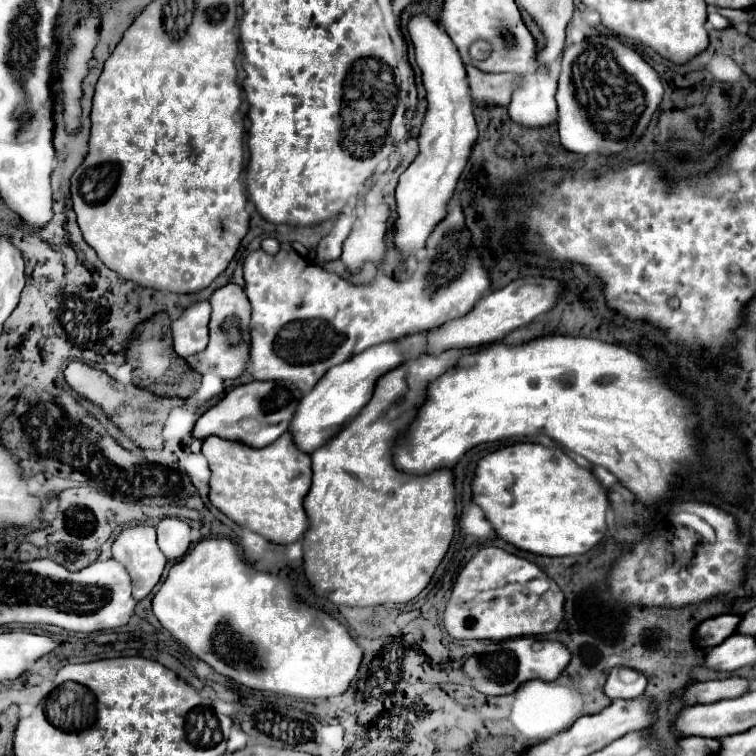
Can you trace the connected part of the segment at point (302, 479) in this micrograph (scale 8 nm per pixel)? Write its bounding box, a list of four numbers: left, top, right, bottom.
[203,431,311,545]

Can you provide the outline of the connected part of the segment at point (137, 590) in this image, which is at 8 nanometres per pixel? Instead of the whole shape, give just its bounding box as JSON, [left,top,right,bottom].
[113,525,167,601]

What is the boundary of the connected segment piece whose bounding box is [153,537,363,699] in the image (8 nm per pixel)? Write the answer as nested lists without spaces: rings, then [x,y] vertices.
[[[209,537],[199,541],[187,555],[183,555],[171,569],[167,579],[163,581],[163,585],[159,587],[159,591],[153,597],[153,613],[159,619],[159,623],[177,639],[181,641],[195,657],[199,657],[201,661],[209,663],[217,673],[249,687],[249,689],[257,689],[257,691],[269,691],[269,693],[277,693],[277,695],[287,695],[287,697],[297,697],[297,699],[327,699],[327,697],[335,697],[335,695],[343,695],[351,681],[355,679],[359,665],[363,661],[363,649],[357,645],[357,641],[351,637],[349,629],[345,625],[341,625],[335,617],[331,617],[329,613],[321,611],[321,609],[313,609],[307,603],[303,603],[297,593],[295,593],[295,585],[291,579],[281,579],[279,575],[271,575],[267,571],[257,571],[251,563],[247,563],[243,559],[243,555],[239,553],[237,545],[231,543],[229,539],[219,539],[219,537]]]

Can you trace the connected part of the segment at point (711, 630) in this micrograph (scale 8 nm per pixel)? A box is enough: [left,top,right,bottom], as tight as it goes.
[695,615,741,647]

